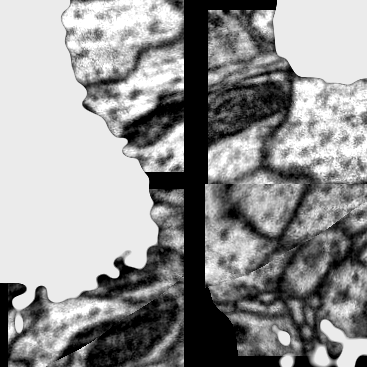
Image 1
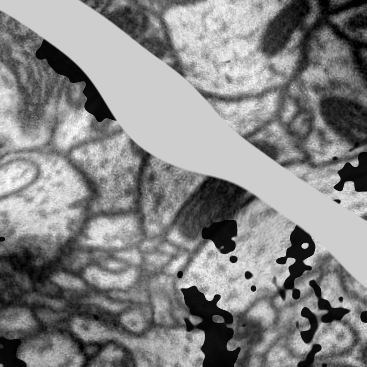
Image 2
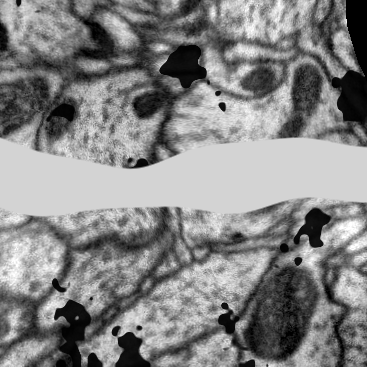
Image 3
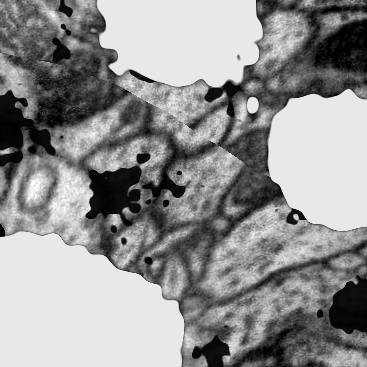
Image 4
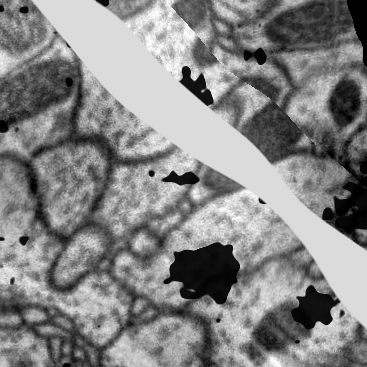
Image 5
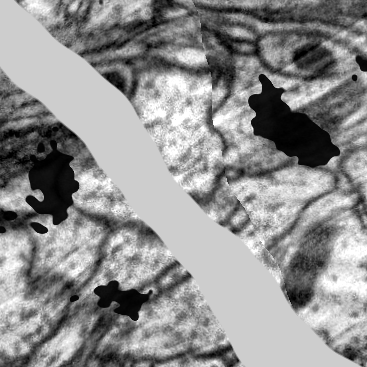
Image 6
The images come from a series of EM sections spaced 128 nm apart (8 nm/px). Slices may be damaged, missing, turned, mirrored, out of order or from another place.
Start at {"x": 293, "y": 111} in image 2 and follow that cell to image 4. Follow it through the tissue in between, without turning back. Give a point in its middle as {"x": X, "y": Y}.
{"x": 255, "y": 88}

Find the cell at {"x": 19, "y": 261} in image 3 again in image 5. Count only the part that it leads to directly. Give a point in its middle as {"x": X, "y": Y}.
{"x": 72, "y": 178}

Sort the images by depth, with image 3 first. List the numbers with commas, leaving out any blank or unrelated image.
3, 6, 1, 5, 4, 2

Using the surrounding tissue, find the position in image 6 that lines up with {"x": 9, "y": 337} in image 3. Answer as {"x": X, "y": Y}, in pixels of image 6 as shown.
{"x": 24, "y": 351}

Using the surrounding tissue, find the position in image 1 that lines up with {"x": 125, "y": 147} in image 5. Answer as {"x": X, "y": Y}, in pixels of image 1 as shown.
{"x": 345, "y": 161}

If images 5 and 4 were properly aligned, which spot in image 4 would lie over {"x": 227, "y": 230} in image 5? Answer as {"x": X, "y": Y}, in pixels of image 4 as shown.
{"x": 271, "y": 238}

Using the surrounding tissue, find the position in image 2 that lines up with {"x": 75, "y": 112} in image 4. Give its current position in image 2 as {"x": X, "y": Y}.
{"x": 57, "y": 116}

